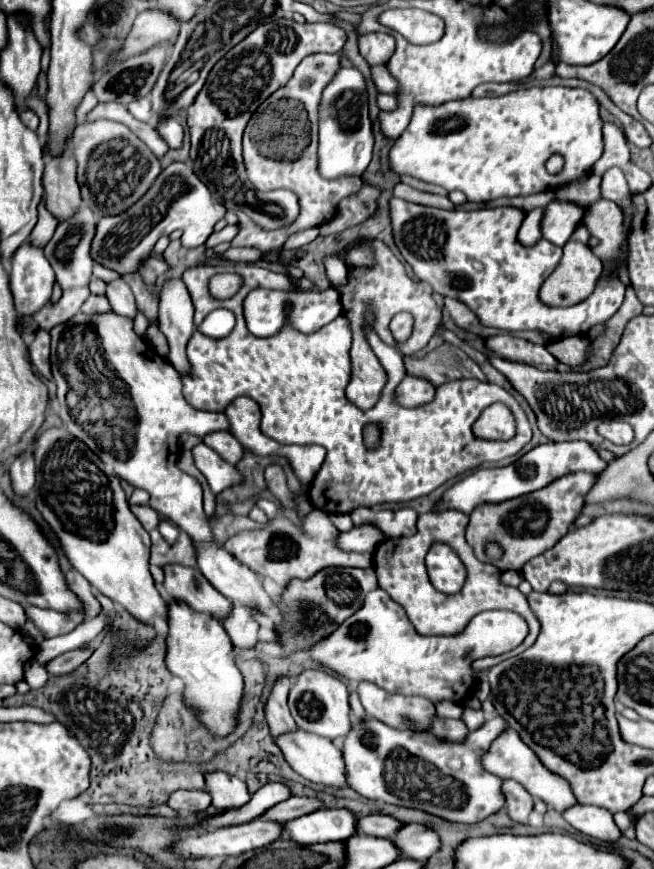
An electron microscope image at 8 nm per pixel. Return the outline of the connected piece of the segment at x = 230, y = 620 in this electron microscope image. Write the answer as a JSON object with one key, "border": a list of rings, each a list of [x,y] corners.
{"border":[[[240,604],[232,606],[222,626],[228,632],[234,646],[252,648],[258,642],[258,622],[252,618],[250,610]]]}

